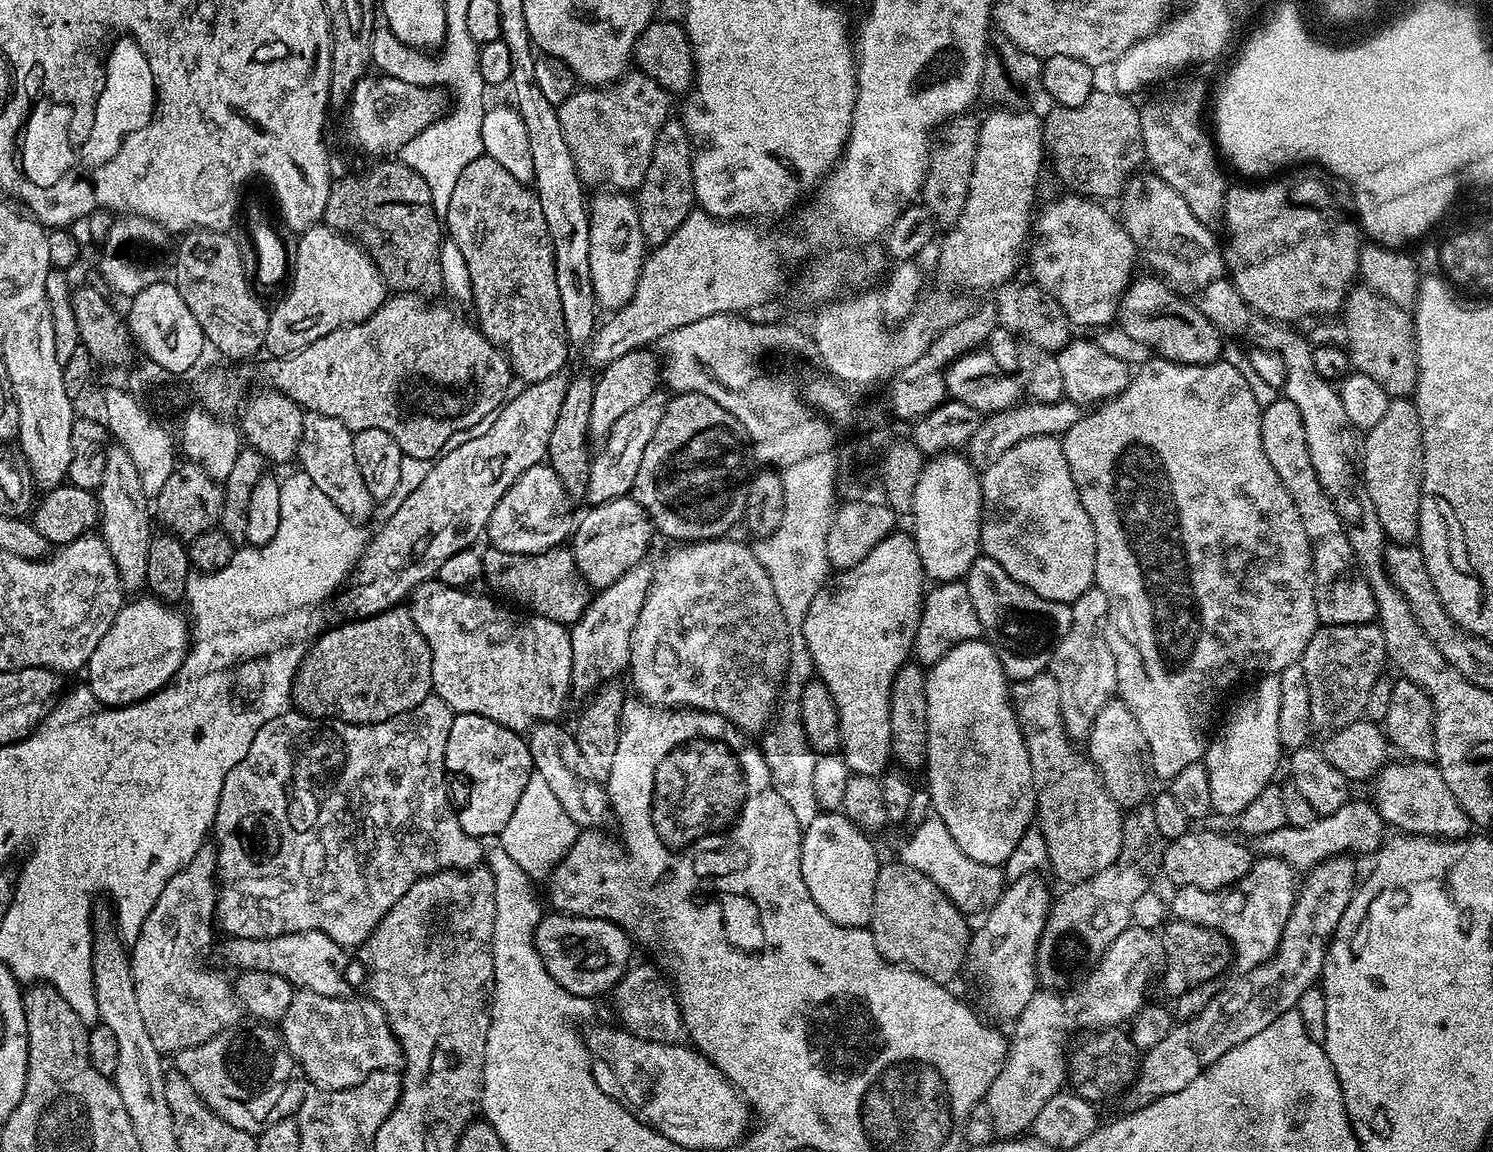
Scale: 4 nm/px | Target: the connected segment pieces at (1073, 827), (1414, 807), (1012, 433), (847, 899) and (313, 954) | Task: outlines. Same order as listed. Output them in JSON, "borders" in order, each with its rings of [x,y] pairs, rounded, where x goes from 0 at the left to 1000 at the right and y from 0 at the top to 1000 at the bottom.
{"borders":[[[[704,582],[696,583],[693,589],[680,591],[676,597],[678,615],[682,623],[687,651],[690,655],[690,672],[694,687],[694,712],[701,727],[701,753],[711,764],[711,768],[717,769],[729,764],[733,759],[741,755],[749,745],[752,738],[754,706],[743,693],[735,668],[731,659],[714,637],[711,627],[711,616],[709,609],[709,592]]],[[[959,661],[928,662],[921,674],[922,692],[920,697],[929,716],[935,718],[940,724],[947,726],[961,726],[966,729],[980,729],[987,721],[987,716],[983,711],[982,703],[971,689],[969,675]]],[[[717,346],[709,347],[705,351],[692,347],[691,349],[684,349],[679,354],[674,354],[670,358],[663,358],[658,362],[658,367],[655,373],[652,373],[652,378],[647,386],[647,395],[651,405],[654,408],[658,408],[666,405],[676,387],[681,387],[687,380],[693,378],[707,378],[712,379],[719,366],[725,360],[724,352],[721,351]]],[[[550,704],[545,710],[545,714],[543,714],[543,717],[537,720],[536,727],[536,744],[537,745],[537,766],[540,766],[540,773],[543,773],[543,780],[545,780],[548,790],[551,790],[551,793],[553,793],[553,797],[556,797],[556,800],[559,800],[565,806],[581,806],[584,801],[584,791],[585,790],[585,766],[588,762],[591,753],[591,747],[587,744],[587,736],[583,733],[582,723],[580,723],[575,718],[569,710],[567,710],[565,704],[559,705]]],[[[202,807],[197,811],[186,811],[184,814],[159,814],[151,815],[150,833],[154,839],[161,844],[175,842],[192,849],[196,859],[204,861],[210,859],[210,863],[219,865],[232,865],[233,851],[230,843],[233,840],[234,827],[224,814],[213,807]]]]}

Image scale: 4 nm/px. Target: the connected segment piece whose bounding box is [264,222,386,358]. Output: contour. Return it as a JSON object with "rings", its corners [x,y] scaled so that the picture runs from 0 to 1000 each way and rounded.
{"rings":[[[215,193],[204,199],[200,202],[199,208],[201,209],[199,210],[198,215],[197,212],[197,228],[194,233],[194,246],[190,254],[191,257],[185,265],[182,265],[180,272],[177,302],[182,305],[180,306],[185,311],[197,307],[213,297],[213,293],[227,285],[231,285],[232,281],[239,281],[248,276],[248,273],[255,268],[259,260],[257,239],[246,223],[246,218],[239,212],[236,206],[232,205],[229,201],[224,201],[223,198]]]}

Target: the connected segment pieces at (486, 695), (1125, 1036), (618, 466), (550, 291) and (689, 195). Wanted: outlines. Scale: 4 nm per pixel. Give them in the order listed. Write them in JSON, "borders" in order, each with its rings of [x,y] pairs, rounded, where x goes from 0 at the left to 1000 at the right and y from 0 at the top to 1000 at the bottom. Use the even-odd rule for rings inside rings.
{"borders":[[[[293,502],[285,503],[280,508],[275,516],[275,530],[277,536],[277,543],[280,543],[280,547],[283,547],[283,554],[285,554],[285,557],[289,565],[289,599],[291,603],[296,606],[296,609],[299,609],[299,613],[303,615],[303,619],[311,618],[312,620],[323,620],[323,623],[328,623],[331,627],[334,627],[336,630],[339,630],[342,634],[349,637],[353,636],[360,627],[372,627],[376,623],[378,618],[378,610],[380,609],[380,604],[383,601],[383,569],[382,568],[382,548],[378,543],[374,540],[368,540],[368,536],[363,536],[352,533],[350,530],[344,530],[342,531],[340,528],[337,528],[335,524],[332,524],[329,521],[330,518],[319,517],[318,513],[311,512],[309,510],[302,510],[299,509]]],[[[752,891],[737,892],[732,895],[729,903],[726,903],[715,917],[717,944],[721,951],[737,957],[744,951],[749,952],[758,943],[764,929],[764,914],[760,908],[758,898]]],[[[440,339],[435,342],[425,356],[419,356],[414,366],[409,373],[409,377],[403,383],[402,393],[399,393],[396,398],[395,411],[394,412],[394,429],[392,431],[395,438],[405,438],[415,431],[420,431],[425,422],[425,415],[427,415],[427,405],[430,405],[430,394],[433,394],[433,387],[435,387],[435,380],[438,380],[438,373],[441,373],[441,366],[446,359],[449,346],[448,341]]],[[[324,135],[315,141],[309,148],[309,154],[304,160],[303,170],[297,185],[297,196],[301,205],[307,217],[309,220],[309,224],[315,237],[316,266],[319,269],[319,281],[325,293],[333,302],[337,304],[341,312],[344,324],[346,329],[351,329],[352,334],[360,333],[366,328],[368,328],[371,325],[378,322],[378,315],[380,313],[380,305],[382,299],[380,298],[380,291],[379,290],[379,280],[376,274],[376,259],[374,257],[374,241],[371,238],[371,214],[368,210],[368,200],[366,196],[366,189],[363,187],[363,175],[360,175],[358,166],[356,162],[351,161],[348,156],[342,154],[341,150],[331,137]]],[[[449,102],[441,115],[441,123],[438,125],[438,137],[435,137],[435,145],[433,147],[433,155],[430,155],[425,173],[430,203],[435,213],[446,210],[457,196],[457,193],[465,182],[466,166],[463,154],[463,121],[455,103]]]]}

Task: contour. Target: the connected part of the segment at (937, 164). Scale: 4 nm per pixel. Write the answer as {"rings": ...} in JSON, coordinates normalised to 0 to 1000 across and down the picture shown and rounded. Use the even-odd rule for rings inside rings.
{"rings":[[[650,99],[642,101],[630,112],[630,130],[631,134],[626,132],[622,135],[622,149],[617,163],[617,174],[624,185],[625,192],[632,198],[637,197],[640,194],[649,168],[656,115],[656,105],[650,101]]]}

